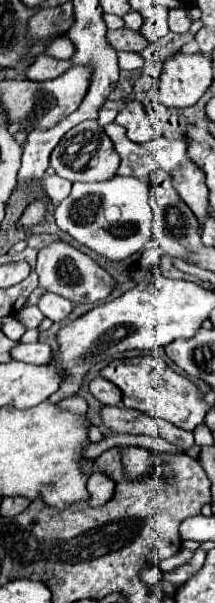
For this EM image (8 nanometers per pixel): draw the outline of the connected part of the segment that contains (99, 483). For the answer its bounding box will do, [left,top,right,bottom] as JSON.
[87,472,115,508]

